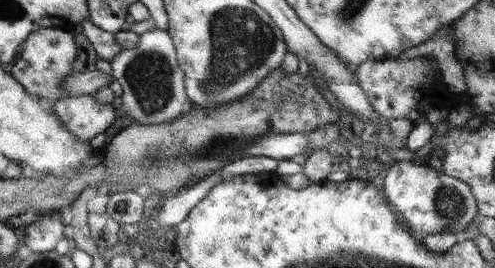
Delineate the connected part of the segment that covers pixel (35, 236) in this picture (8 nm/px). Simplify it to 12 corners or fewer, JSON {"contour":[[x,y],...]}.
{"contour":[[45,215],[24,226],[24,245],[30,252],[53,249],[64,237],[64,224]]}

